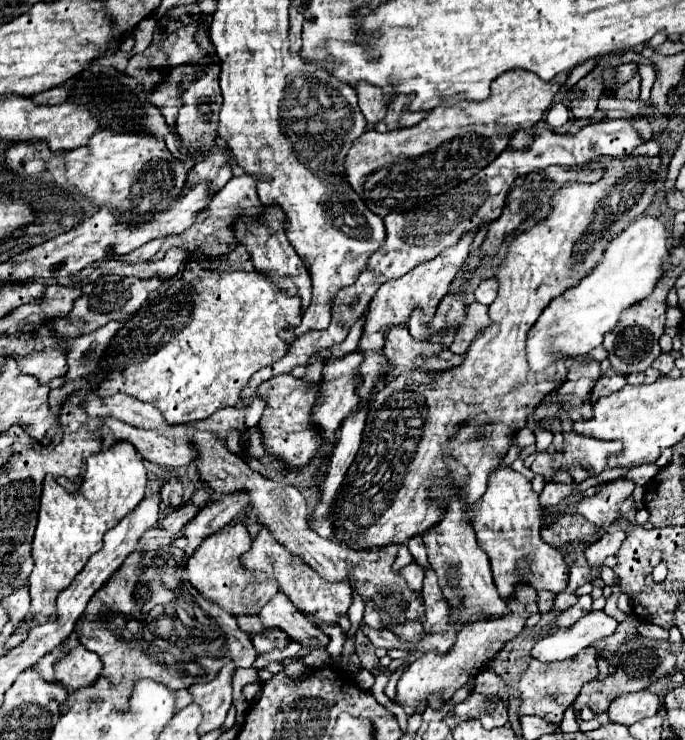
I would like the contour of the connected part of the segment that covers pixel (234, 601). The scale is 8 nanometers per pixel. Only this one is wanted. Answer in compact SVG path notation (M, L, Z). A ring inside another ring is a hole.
M236 523L236 525L226 525L222 531L208 535L200 547L194 551L194 555L188 559L186 569L188 569L188 581L204 595L210 597L212 601L218 601L218 605L222 605L228 613L238 615L246 609L242 609L242 605L248 605L248 609L252 609L254 605L254 595L260 587L256 587L256 583L250 581L250 575L246 573L240 555L246 553L250 549L250 535L244 523Z

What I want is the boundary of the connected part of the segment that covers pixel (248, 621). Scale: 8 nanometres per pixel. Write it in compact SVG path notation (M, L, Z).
M238 615L236 619L238 619L238 625L240 625L244 631L248 631L248 633L254 633L254 631L258 631L258 629L264 629L262 621L258 619L258 615Z

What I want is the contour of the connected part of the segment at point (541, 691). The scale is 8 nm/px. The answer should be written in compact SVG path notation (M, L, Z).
M594 647L582 649L580 655L574 655L566 661L558 663L542 663L534 657L528 657L528 667L520 673L518 681L518 691L520 691L520 707L518 707L518 717L522 715L538 715L546 719L548 723L560 723L566 707L574 703L574 699L580 693L580 687L586 681L592 681L598 675L596 667L596 653Z

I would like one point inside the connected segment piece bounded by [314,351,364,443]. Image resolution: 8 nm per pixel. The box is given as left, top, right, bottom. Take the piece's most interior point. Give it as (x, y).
(341, 380)

